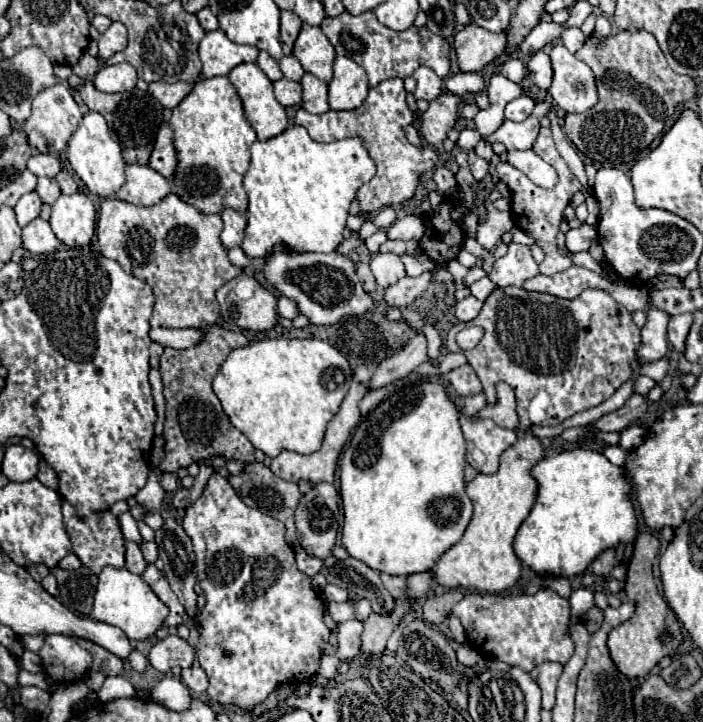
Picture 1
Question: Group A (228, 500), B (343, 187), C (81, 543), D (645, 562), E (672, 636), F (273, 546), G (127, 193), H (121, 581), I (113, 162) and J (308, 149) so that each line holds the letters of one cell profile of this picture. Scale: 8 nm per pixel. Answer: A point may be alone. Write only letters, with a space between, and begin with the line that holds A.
A F
B J
C
D E
G
H
I

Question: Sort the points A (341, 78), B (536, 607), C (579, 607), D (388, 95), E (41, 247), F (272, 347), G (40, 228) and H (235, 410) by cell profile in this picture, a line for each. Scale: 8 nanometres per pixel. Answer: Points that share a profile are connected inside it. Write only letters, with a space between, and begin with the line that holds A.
A
B
C
D
E G
F H

